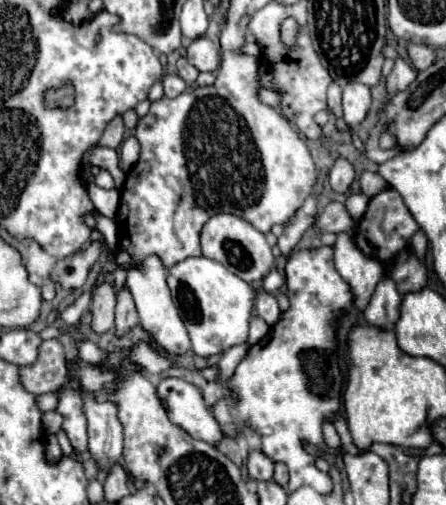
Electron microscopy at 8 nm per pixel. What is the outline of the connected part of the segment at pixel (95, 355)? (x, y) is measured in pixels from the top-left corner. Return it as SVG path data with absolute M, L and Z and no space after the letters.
M79 342L79 360L81 362L87 362L87 364L95 364L95 366L105 366L105 356L107 352L101 350L99 346L95 346L93 342Z

